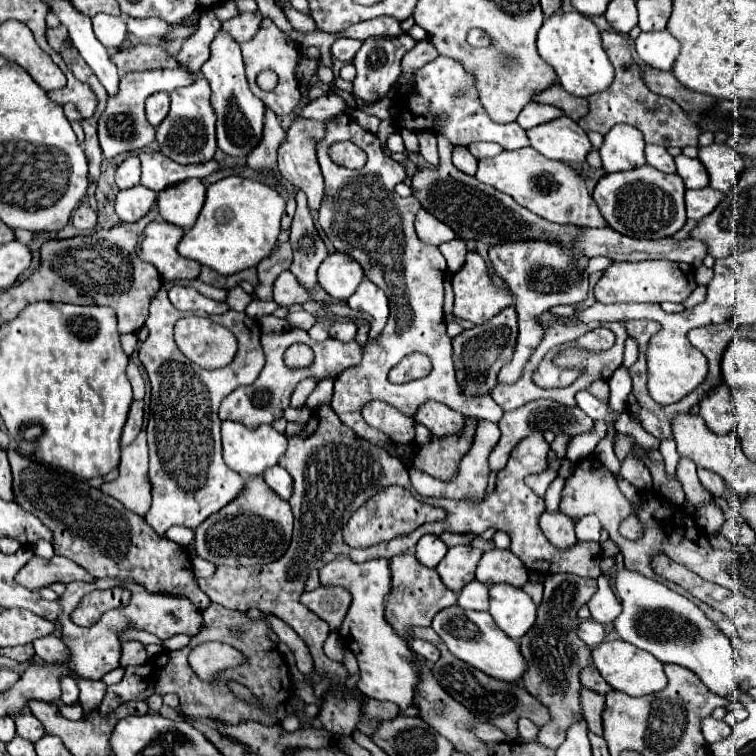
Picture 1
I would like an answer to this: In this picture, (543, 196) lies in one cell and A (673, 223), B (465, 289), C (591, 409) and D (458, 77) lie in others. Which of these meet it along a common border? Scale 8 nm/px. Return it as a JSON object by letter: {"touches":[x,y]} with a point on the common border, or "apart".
{"A":{"touches":[599,210]},"B":"apart","C":"apart","D":{"touches":[517,148]}}

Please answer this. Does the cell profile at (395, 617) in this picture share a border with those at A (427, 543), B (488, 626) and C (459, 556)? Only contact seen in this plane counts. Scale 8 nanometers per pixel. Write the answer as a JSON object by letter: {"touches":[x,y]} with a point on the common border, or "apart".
{"A":{"touches":[420,563]},"B":{"touches":[440,611]},"C":{"touches":[444,583]}}

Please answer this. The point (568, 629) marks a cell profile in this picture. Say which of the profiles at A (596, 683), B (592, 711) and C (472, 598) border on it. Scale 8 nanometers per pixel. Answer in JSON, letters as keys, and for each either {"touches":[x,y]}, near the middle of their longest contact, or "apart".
{"A":{"touches":[579,673]},"B":{"touches":[579,700]},"C":"apart"}

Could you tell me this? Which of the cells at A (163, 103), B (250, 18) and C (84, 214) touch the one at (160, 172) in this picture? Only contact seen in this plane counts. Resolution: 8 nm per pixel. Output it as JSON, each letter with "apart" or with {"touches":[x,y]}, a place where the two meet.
{"A":"apart","B":"apart","C":"apart"}

